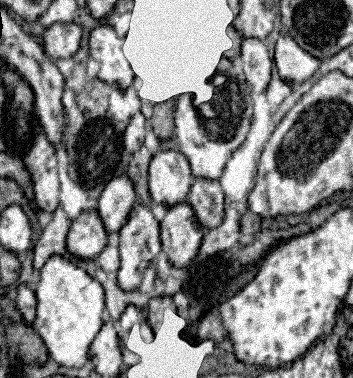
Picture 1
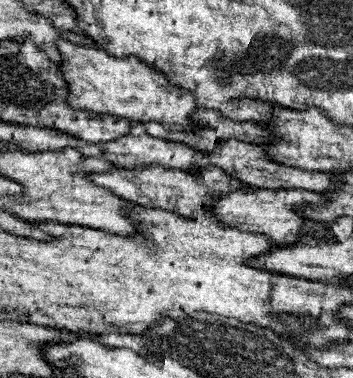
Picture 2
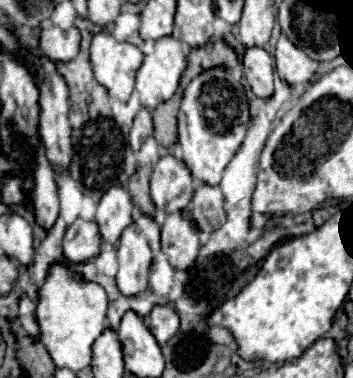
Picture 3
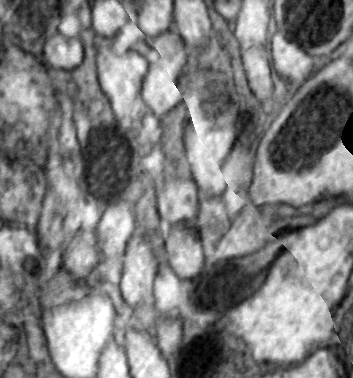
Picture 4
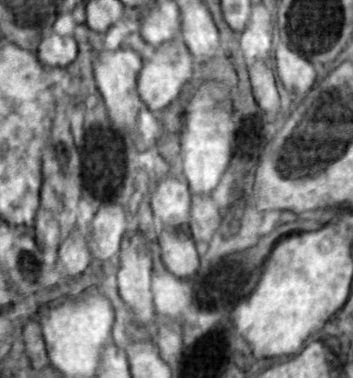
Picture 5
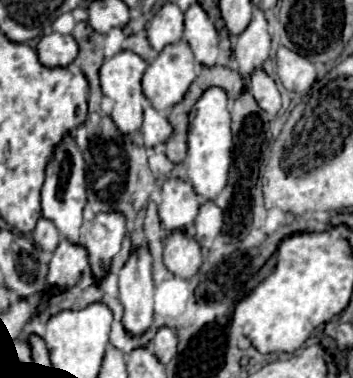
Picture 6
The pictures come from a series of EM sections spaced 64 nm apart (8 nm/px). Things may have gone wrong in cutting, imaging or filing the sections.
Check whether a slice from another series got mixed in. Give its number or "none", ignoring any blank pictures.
2

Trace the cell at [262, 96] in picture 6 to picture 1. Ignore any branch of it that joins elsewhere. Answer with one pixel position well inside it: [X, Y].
[256, 60]

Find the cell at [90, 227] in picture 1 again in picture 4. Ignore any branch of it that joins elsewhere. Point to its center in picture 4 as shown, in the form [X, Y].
[81, 256]

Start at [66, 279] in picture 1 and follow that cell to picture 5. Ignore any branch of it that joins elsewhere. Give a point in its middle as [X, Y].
[75, 332]

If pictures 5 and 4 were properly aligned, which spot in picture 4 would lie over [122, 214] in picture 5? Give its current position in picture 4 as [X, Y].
[129, 219]

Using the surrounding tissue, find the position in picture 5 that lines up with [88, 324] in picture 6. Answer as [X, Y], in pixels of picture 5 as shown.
[89, 325]

